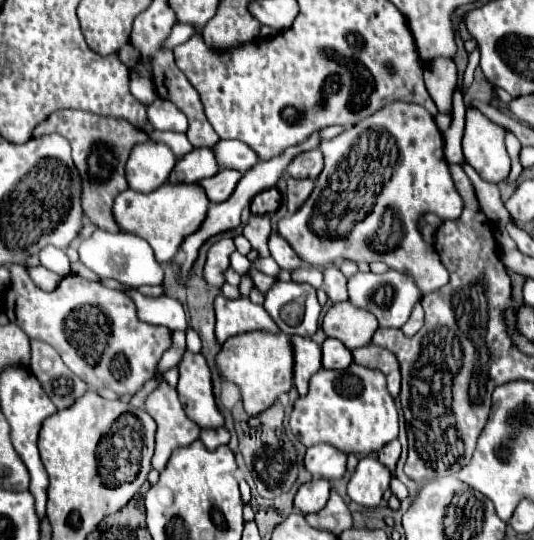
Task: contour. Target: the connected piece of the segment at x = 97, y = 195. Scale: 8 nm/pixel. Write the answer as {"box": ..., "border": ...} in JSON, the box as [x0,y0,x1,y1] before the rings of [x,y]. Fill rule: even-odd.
{"box":[33,109,147,233],"border":[[[59,109],[51,113],[51,117],[33,129],[33,137],[41,137],[45,133],[63,135],[73,147],[73,161],[83,179],[83,211],[87,219],[91,219],[99,229],[117,233],[119,225],[113,219],[113,199],[129,187],[125,179],[125,163],[129,159],[129,151],[133,145],[143,143],[147,135],[125,119],[103,117],[81,109]]]}

